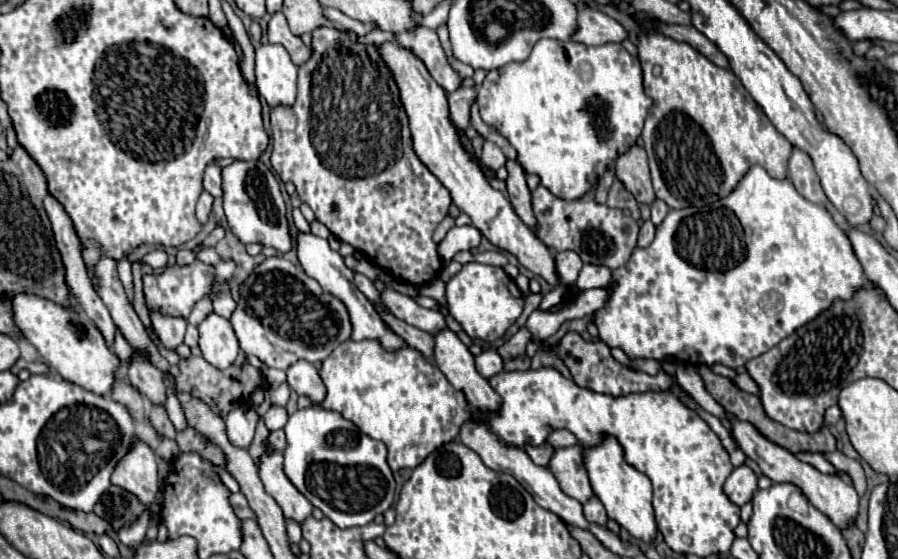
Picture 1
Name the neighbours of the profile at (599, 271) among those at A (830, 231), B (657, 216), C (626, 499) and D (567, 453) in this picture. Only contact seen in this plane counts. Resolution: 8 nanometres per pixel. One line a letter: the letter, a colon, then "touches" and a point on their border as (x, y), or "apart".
A: touches (611, 279)
B: apart
C: apart
D: apart

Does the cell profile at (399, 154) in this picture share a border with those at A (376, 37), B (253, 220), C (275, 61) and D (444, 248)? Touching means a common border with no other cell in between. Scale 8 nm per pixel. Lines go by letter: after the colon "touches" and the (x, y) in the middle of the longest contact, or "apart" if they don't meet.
A: touches (364, 43)
B: touches (275, 174)
C: touches (296, 92)
D: touches (438, 256)

